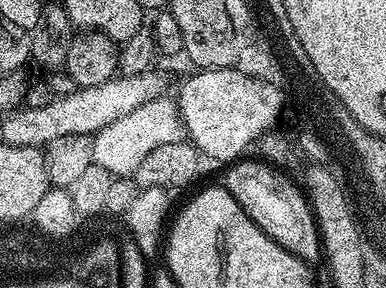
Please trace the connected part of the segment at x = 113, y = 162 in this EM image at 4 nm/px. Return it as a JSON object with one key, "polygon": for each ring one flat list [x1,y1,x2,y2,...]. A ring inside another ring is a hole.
{"polygon":[[163,94,142,102,138,110,130,110,123,118,110,122,100,132,92,136,92,159,98,166,112,172,116,178,135,177,138,166,146,159,146,154,158,150,158,146,170,146,170,142,185,139,184,120,180,116,180,105]]}

